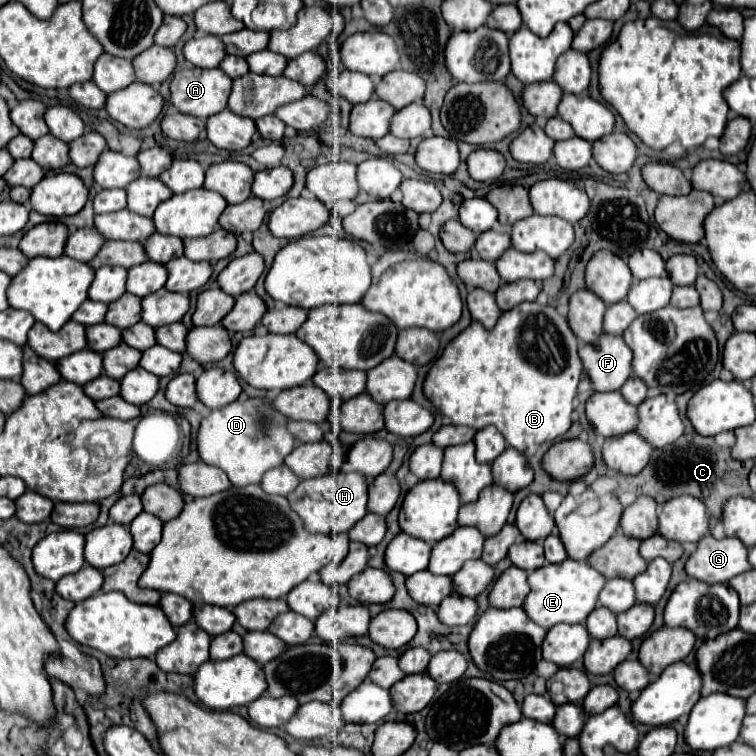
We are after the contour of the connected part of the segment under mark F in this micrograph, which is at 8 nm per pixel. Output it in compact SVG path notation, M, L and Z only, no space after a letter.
M603 333L595 343L581 345L579 357L595 391L617 391L631 375L633 353L619 335Z

